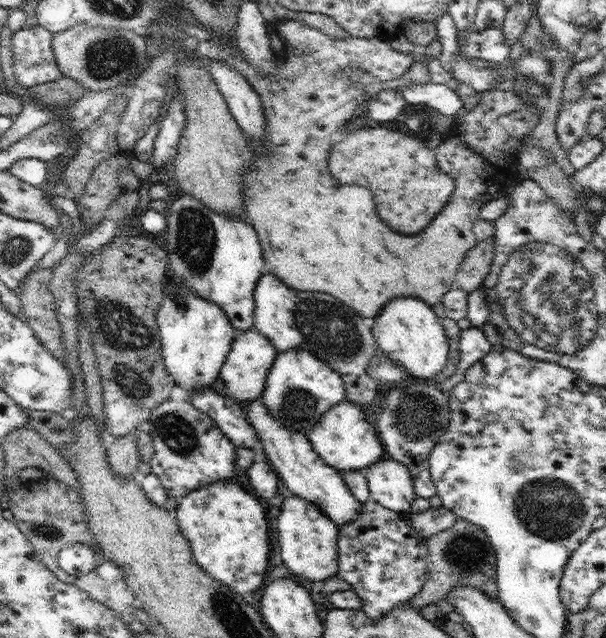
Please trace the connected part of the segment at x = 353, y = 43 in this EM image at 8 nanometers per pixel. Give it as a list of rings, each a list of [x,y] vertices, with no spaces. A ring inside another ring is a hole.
[[[292,18],[281,21],[271,21],[267,24],[272,49],[274,51],[279,49],[287,51],[286,53],[281,53],[281,55],[276,58],[276,72],[272,73],[272,75],[264,75],[260,69],[247,63],[240,49],[238,49],[236,42],[234,42],[234,45],[222,45],[220,41],[215,39],[200,40],[194,52],[194,54],[203,61],[208,59],[227,61],[229,67],[237,69],[249,82],[249,85],[253,87],[255,93],[259,95],[259,101],[261,101],[261,107],[263,107],[263,113],[265,113],[267,126],[265,126],[264,141],[256,141],[256,139],[250,138],[249,147],[251,147],[251,153],[255,153],[255,155],[253,155],[253,161],[257,161],[257,159],[259,159],[259,161],[257,161],[257,165],[251,165],[253,171],[249,170],[249,172],[247,172],[246,181],[244,181],[244,208],[246,211],[246,219],[254,228],[259,242],[262,245],[262,254],[266,263],[265,270],[276,275],[279,279],[283,279],[283,283],[287,281],[287,285],[293,287],[293,289],[299,289],[299,291],[325,291],[325,293],[329,293],[329,295],[341,299],[343,303],[351,305],[361,317],[377,317],[377,313],[383,309],[383,305],[387,305],[387,303],[389,303],[391,299],[395,299],[395,297],[416,297],[417,299],[422,299],[424,303],[431,307],[433,307],[433,305],[439,305],[439,303],[442,302],[442,297],[451,287],[455,286],[456,275],[463,263],[464,257],[467,257],[468,251],[478,244],[472,228],[473,223],[480,221],[481,208],[486,204],[484,193],[488,191],[490,184],[493,182],[499,182],[499,186],[501,186],[501,184],[509,185],[509,187],[515,185],[516,175],[519,174],[518,167],[516,166],[516,161],[519,159],[517,150],[521,148],[525,138],[531,134],[531,130],[535,129],[535,126],[539,124],[541,109],[525,105],[524,99],[517,99],[517,97],[511,93],[511,89],[495,89],[483,92],[479,98],[479,103],[477,103],[469,113],[463,111],[460,113],[460,117],[454,121],[452,128],[447,133],[447,139],[444,139],[443,143],[440,143],[437,149],[435,149],[437,163],[439,163],[441,171],[449,173],[454,179],[455,193],[451,195],[451,199],[449,199],[449,203],[443,207],[443,211],[431,221],[431,225],[429,225],[421,235],[411,235],[411,237],[409,237],[409,235],[399,235],[399,233],[391,231],[391,229],[379,219],[379,215],[377,215],[377,211],[375,211],[375,203],[373,203],[371,191],[365,189],[365,187],[357,187],[357,185],[339,185],[339,183],[335,181],[335,177],[331,177],[331,173],[329,173],[329,169],[327,169],[327,159],[329,159],[331,145],[334,143],[330,140],[331,135],[337,131],[344,132],[355,110],[368,99],[368,95],[363,91],[366,84],[400,78],[412,66],[414,57],[395,51],[391,47],[389,40],[382,36],[374,38],[355,38],[353,36],[349,36],[345,39],[332,38],[321,30],[310,27],[308,24]],[[339,69],[345,69],[348,75],[356,77],[354,79],[357,79],[360,83],[353,85],[351,82],[347,84],[347,82],[337,80],[337,78],[335,78],[335,72],[339,71]],[[265,149],[269,151],[269,157],[263,157],[263,155],[261,155]]]

